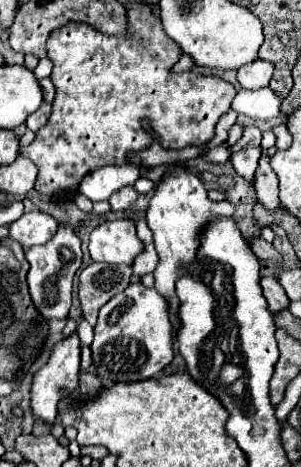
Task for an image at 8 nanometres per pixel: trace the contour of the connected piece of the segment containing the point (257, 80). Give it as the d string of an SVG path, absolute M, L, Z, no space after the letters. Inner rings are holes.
M256 59L254 63L248 63L242 71L238 71L238 81L244 89L262 89L268 87L272 79L274 65L270 61Z

